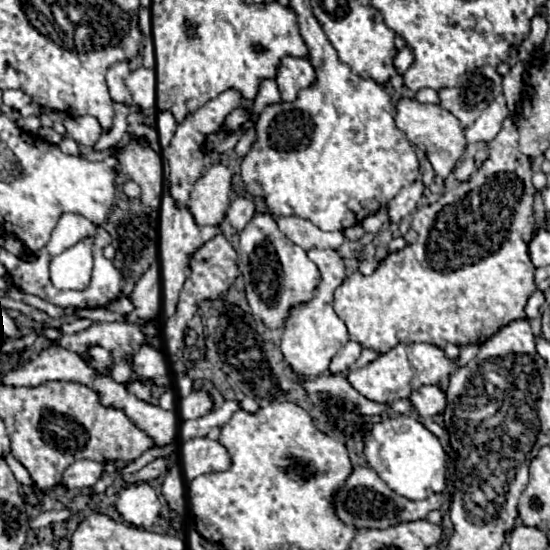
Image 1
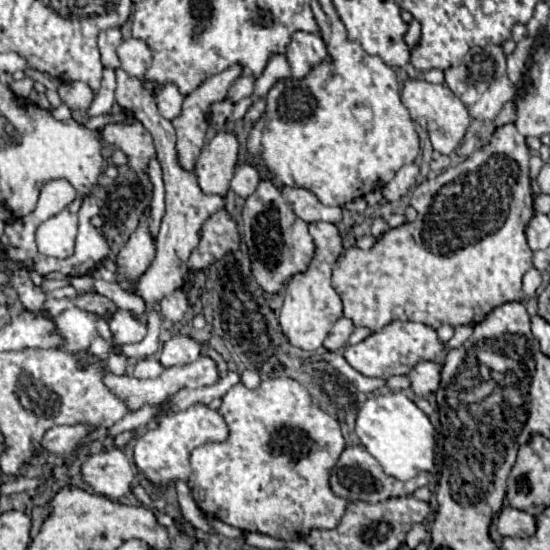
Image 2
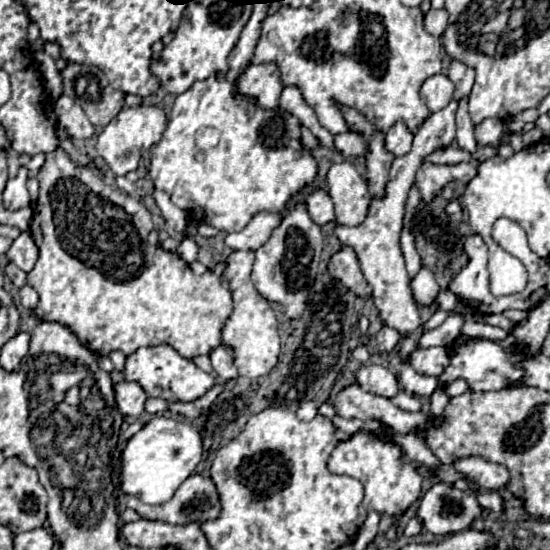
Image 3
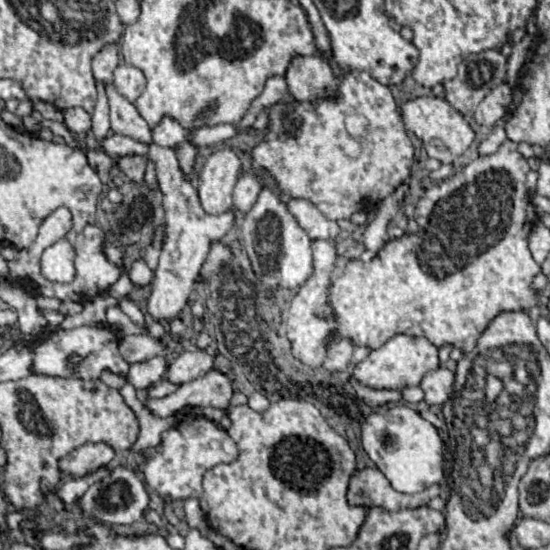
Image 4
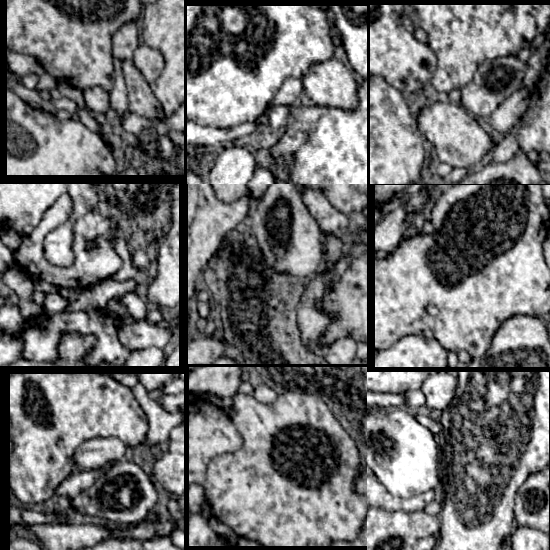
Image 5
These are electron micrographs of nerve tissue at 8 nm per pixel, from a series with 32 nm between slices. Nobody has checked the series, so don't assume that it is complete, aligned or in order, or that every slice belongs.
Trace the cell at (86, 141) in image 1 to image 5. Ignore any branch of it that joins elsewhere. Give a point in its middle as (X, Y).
(98, 101)

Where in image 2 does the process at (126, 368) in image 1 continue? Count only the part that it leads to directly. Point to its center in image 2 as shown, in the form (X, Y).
(100, 349)

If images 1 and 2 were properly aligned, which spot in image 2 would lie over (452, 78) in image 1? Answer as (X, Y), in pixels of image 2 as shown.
(455, 57)

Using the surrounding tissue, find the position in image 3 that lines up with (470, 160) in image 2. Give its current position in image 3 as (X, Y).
(97, 181)

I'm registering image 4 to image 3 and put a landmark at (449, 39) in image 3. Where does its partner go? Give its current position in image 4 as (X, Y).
(115, 28)

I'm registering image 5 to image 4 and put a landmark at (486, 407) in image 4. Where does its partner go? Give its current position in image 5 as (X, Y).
(484, 414)

